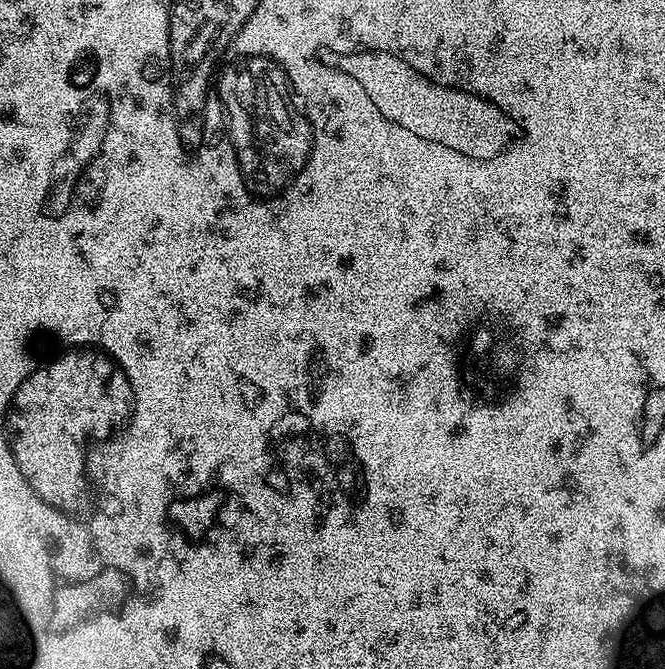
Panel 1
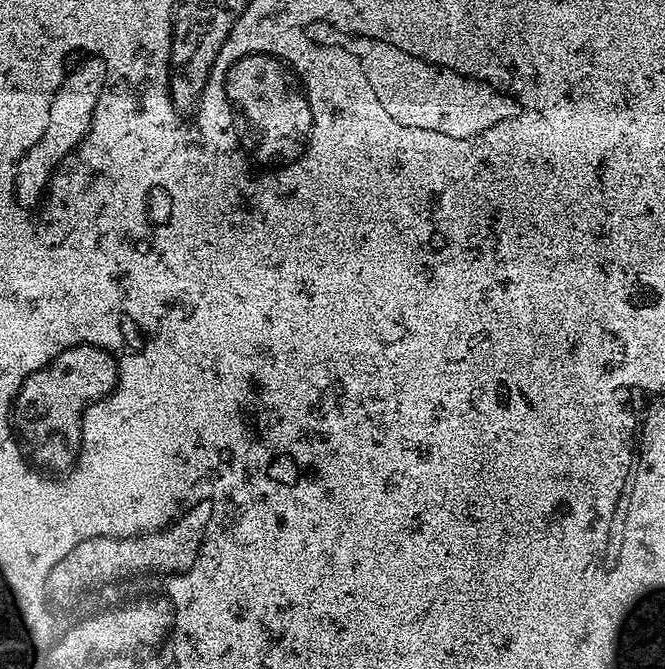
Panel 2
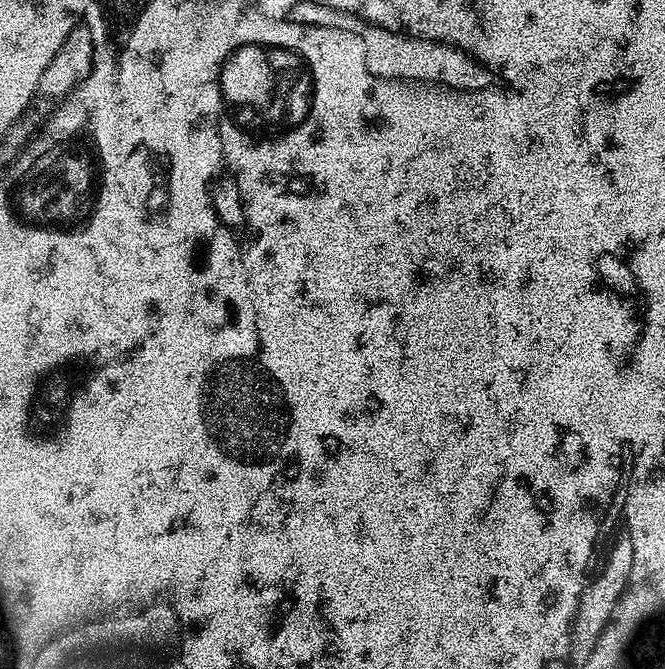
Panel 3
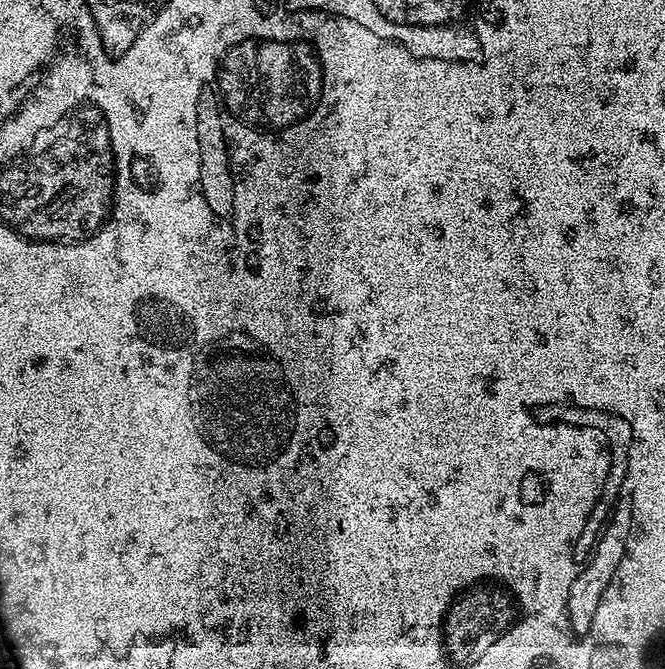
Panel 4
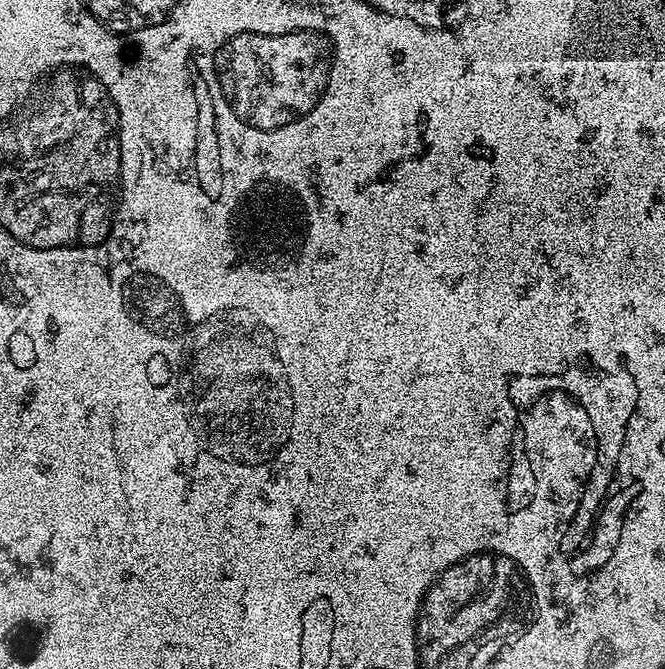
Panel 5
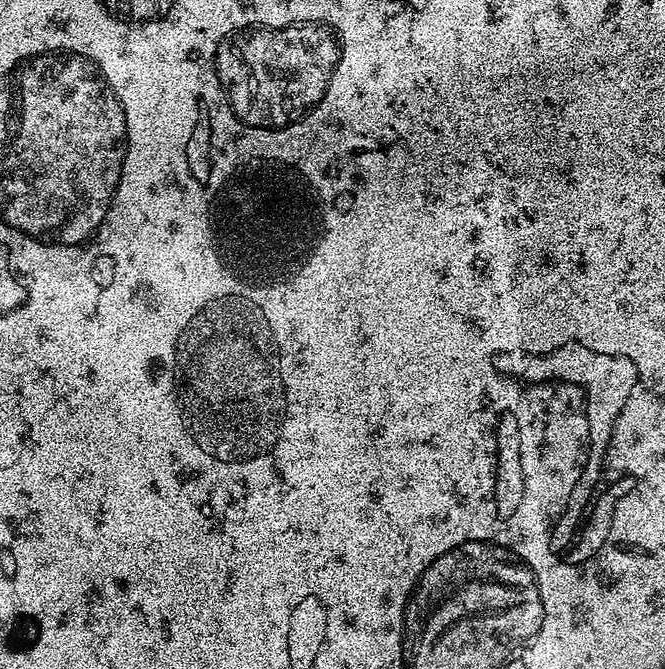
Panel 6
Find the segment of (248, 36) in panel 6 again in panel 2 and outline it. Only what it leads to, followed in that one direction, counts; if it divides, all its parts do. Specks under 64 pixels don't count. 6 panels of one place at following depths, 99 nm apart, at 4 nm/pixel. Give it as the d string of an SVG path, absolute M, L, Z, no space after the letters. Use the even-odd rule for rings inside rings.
M244 48L236 60L228 60L228 68L224 68L224 76L220 76L220 92L224 92L224 116L220 116L220 108L216 108L216 120L224 120L224 136L232 136L232 144L236 144L240 160L244 160L244 180L264 180L264 176L288 172L292 164L300 164L300 160L308 156L308 148L312 148L312 136L316 136L316 108L312 108L312 92L308 92L308 80L304 80L304 72L300 72L300 68L296 68L288 56L280 56L280 52L268 52L268 48Z

